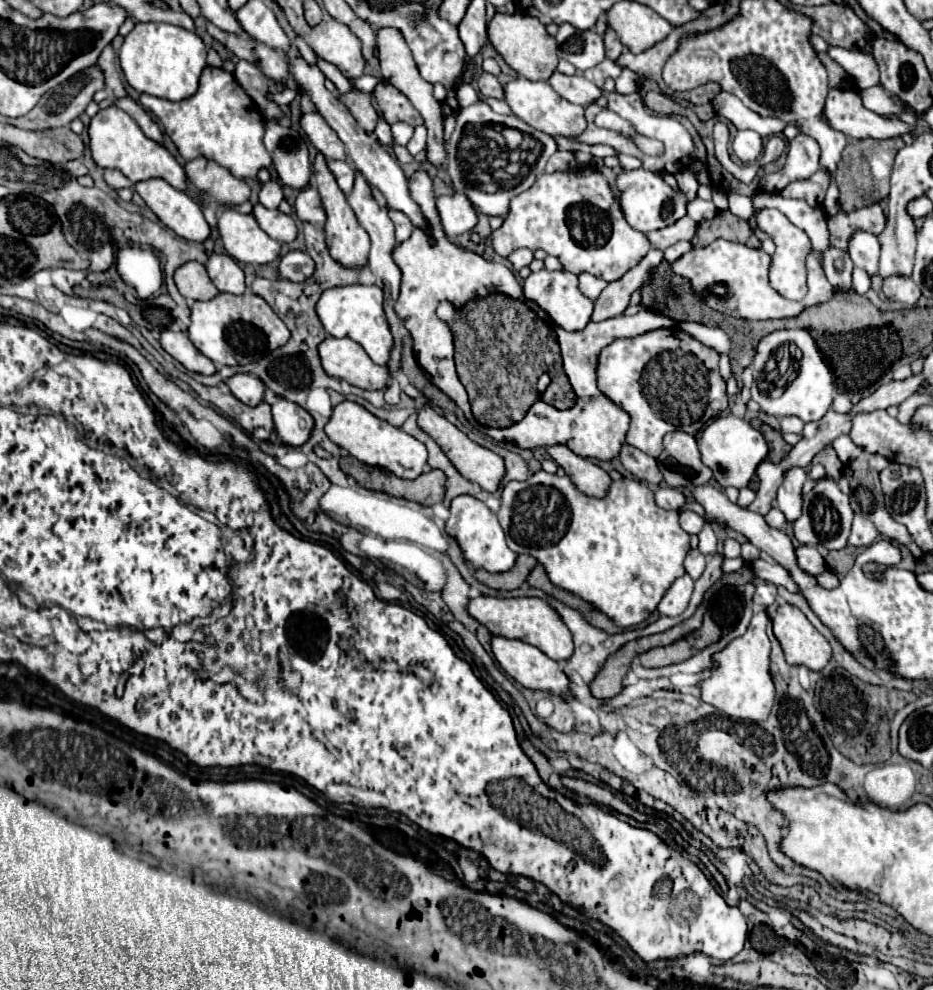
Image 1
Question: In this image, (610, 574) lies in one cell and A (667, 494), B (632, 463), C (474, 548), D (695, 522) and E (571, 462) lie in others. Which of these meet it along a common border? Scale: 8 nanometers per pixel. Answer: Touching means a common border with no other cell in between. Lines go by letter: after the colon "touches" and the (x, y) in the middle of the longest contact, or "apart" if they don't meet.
A: touches (659, 506)
B: touches (645, 483)
C: touches (505, 535)
D: touches (681, 526)
E: touches (584, 492)

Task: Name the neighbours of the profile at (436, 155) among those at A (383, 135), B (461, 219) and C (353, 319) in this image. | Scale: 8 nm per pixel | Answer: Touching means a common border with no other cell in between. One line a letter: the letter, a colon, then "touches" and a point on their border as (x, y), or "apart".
A: apart
B: apart
C: apart

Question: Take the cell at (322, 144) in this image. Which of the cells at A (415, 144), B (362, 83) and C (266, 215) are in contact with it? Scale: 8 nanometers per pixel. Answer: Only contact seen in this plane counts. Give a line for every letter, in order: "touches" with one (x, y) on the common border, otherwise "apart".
A: apart
B: apart
C: apart

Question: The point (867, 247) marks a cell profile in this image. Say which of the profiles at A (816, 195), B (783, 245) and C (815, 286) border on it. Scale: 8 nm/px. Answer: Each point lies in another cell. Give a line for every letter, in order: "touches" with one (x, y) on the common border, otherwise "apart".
A: apart
B: apart
C: apart

